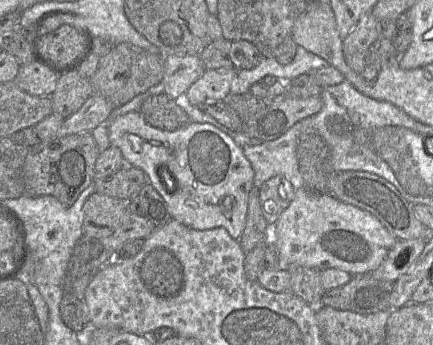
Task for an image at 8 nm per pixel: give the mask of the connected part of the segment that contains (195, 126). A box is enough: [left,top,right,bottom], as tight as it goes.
[108,111,255,241]

